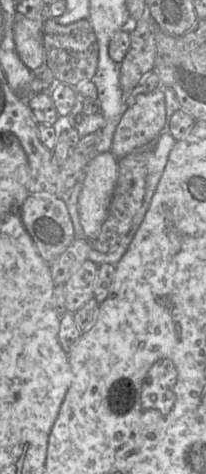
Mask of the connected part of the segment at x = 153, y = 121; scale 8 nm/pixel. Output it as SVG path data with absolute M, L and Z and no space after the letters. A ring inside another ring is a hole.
M162 88L138 95L135 102L128 106L113 135L110 152L117 158L127 156L135 149L147 144L155 144L160 134L167 128L165 97Z

